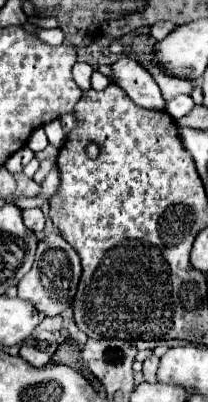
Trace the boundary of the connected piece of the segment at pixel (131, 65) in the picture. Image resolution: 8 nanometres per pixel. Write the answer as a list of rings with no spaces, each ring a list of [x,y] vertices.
[[[121,57],[121,63],[111,65],[111,81],[119,85],[143,109],[165,109],[165,99],[153,77],[133,59]]]

